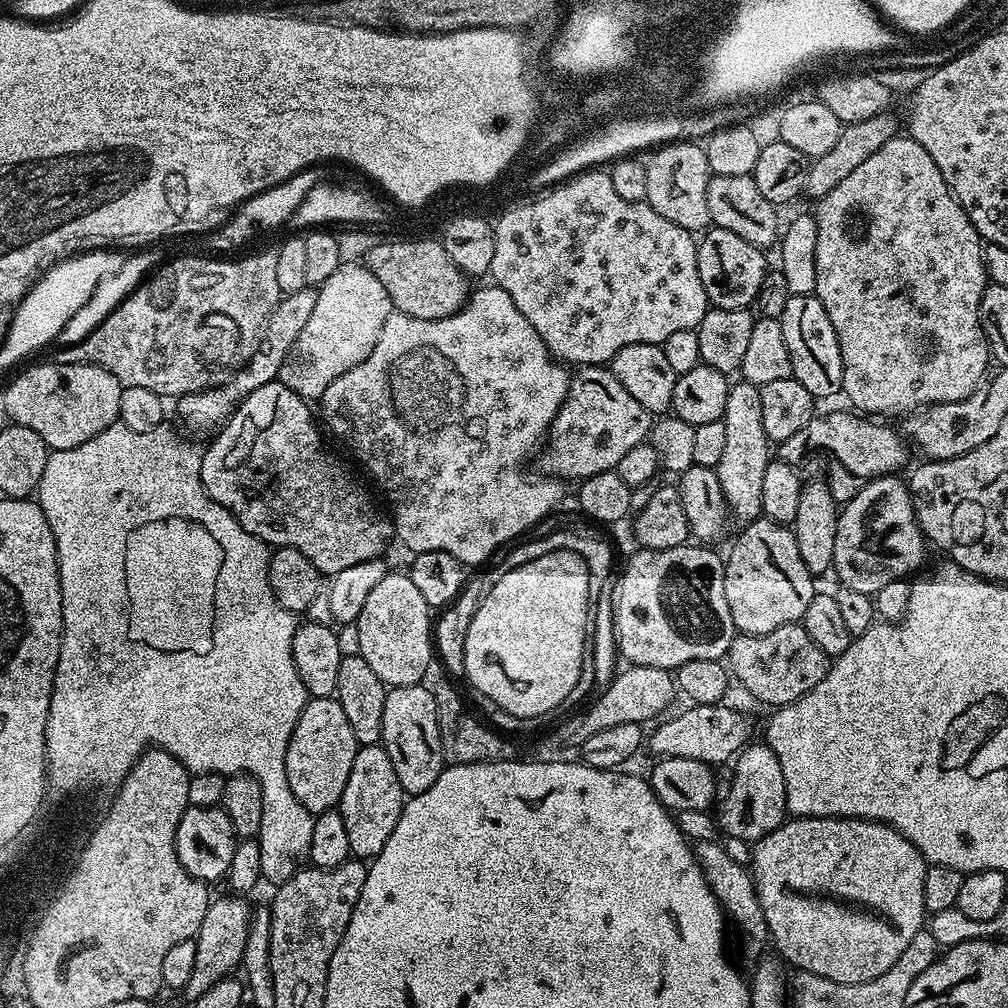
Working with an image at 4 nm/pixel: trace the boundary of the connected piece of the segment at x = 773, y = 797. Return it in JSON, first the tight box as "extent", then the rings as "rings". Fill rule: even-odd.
{"extent":[720,743,789,842],"rings":[[[749,743],[740,749],[735,757],[734,765],[736,769],[732,772],[732,785],[728,788],[728,793],[723,793],[720,808],[720,828],[728,836],[733,836],[736,840],[749,840],[755,842],[761,840],[766,834],[778,830],[789,815],[788,803],[786,802],[786,778],[782,778],[782,762],[778,762],[778,754],[768,748],[767,743]]]}

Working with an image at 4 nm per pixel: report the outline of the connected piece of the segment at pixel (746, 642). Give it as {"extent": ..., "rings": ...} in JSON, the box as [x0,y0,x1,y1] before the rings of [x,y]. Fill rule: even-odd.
{"extent":[726,622,830,706],"rings":[[[797,622],[778,626],[778,630],[770,630],[770,634],[746,636],[738,634],[732,639],[728,648],[726,663],[731,675],[740,679],[740,684],[756,700],[771,706],[793,704],[802,698],[822,678],[826,678],[830,667],[830,658],[806,634],[803,623]]]}

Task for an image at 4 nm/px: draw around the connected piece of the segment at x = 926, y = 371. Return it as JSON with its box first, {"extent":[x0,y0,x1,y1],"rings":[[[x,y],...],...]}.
{"extent":[814,134,990,414],"rings":[[[897,134],[893,136],[891,140],[887,140],[877,152],[870,154],[870,158],[866,158],[866,162],[854,166],[854,170],[850,170],[850,174],[846,174],[846,178],[842,178],[842,182],[838,182],[825,196],[819,197],[817,204],[820,205],[814,209],[816,225],[818,226],[818,246],[816,247],[816,290],[814,294],[822,302],[822,306],[826,306],[826,314],[830,314],[830,322],[838,334],[838,346],[842,350],[842,366],[844,367],[844,386],[842,392],[843,395],[848,395],[849,402],[853,404],[849,405],[851,405],[853,409],[859,410],[864,414],[876,414],[872,412],[900,412],[899,414],[911,414],[921,408],[928,407],[929,404],[945,404],[946,402],[954,402],[955,400],[964,400],[968,397],[981,381],[985,379],[986,373],[989,371],[988,364],[990,365],[988,343],[984,341],[984,330],[980,326],[980,303],[982,302],[982,294],[986,287],[984,250],[980,235],[977,234],[976,228],[970,222],[966,210],[962,210],[962,206],[952,196],[952,192],[946,186],[946,182],[942,178],[942,170],[938,170],[938,166],[934,166],[934,158],[930,158],[930,154],[926,154],[926,150],[922,150],[922,146],[918,146],[918,142],[912,139],[911,136],[907,134]]]}

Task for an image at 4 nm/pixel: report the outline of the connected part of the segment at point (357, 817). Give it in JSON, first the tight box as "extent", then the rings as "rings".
{"extent":[338,744,406,862],"rings":[[[366,744],[357,747],[354,754],[354,766],[350,766],[350,778],[346,778],[346,790],[342,790],[342,798],[338,811],[342,814],[342,823],[346,826],[346,834],[350,837],[352,856],[365,862],[379,856],[382,846],[386,846],[386,838],[394,834],[394,826],[398,826],[398,818],[404,809],[406,793],[398,782],[398,774],[394,774],[394,762],[390,762],[390,754],[380,744]]]}

